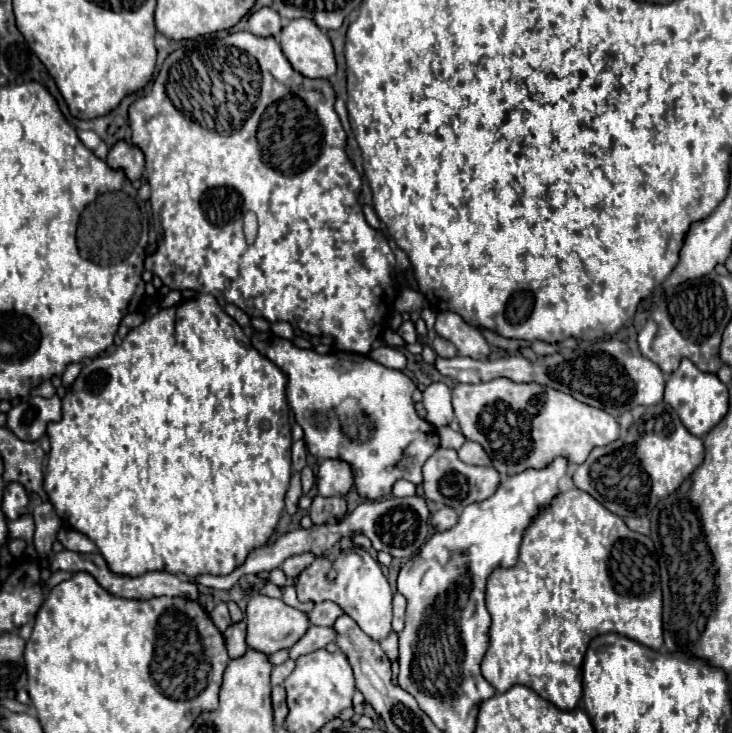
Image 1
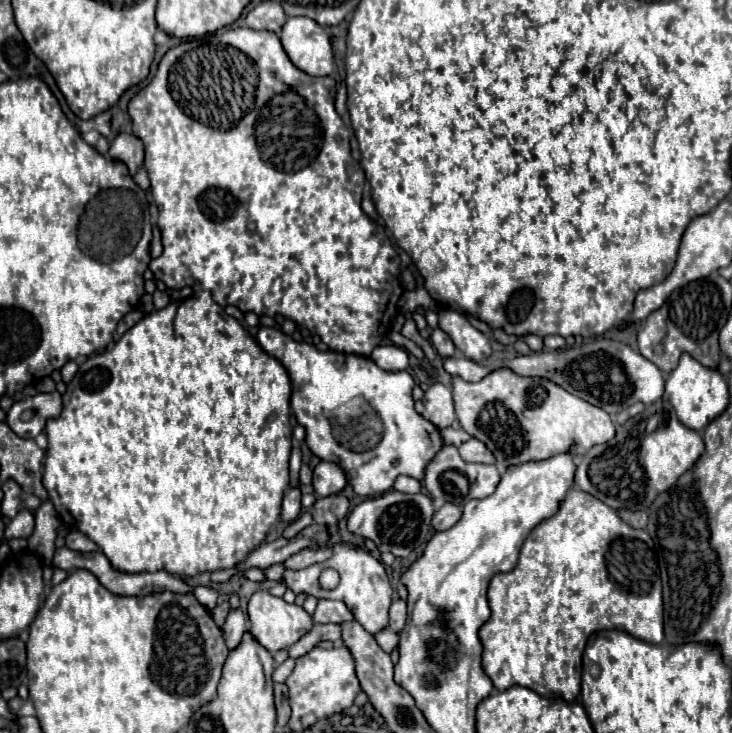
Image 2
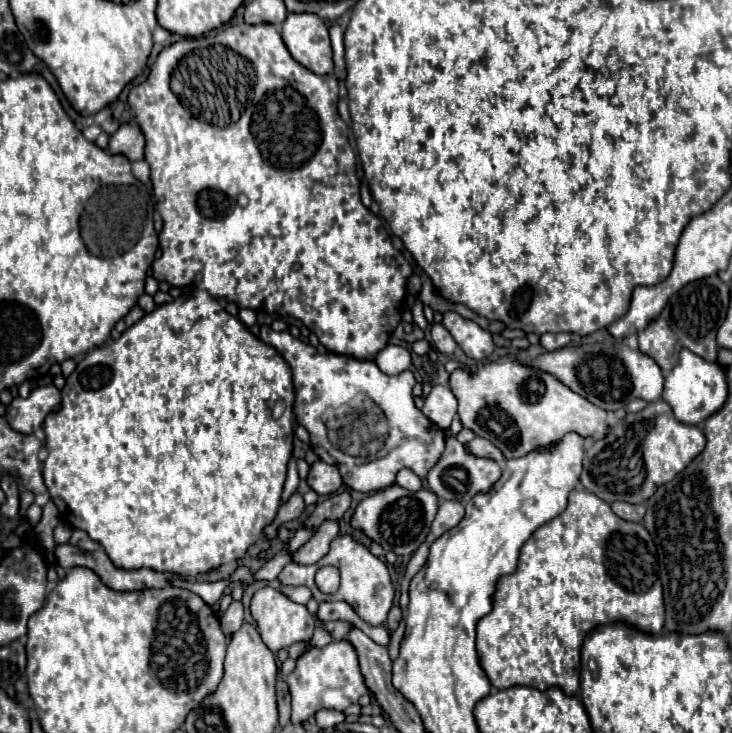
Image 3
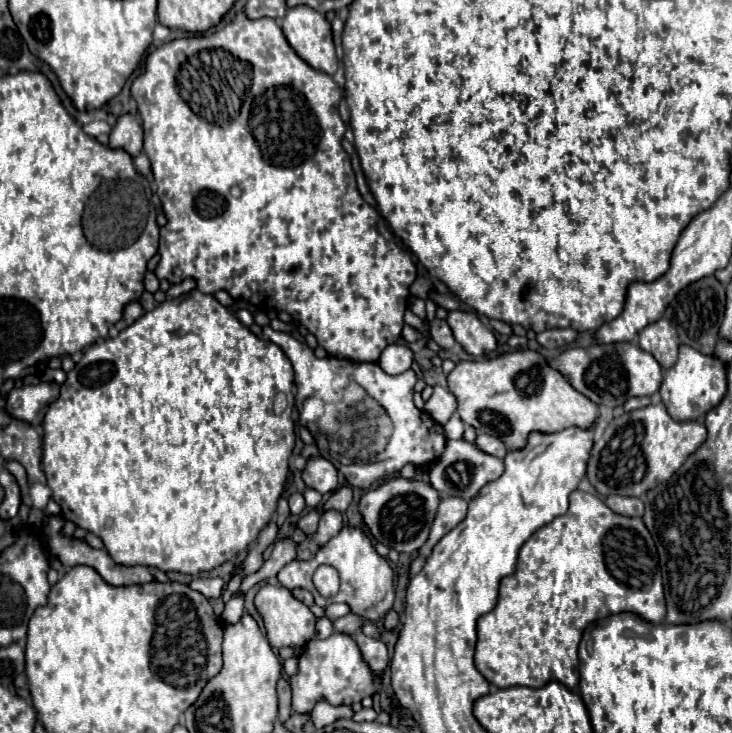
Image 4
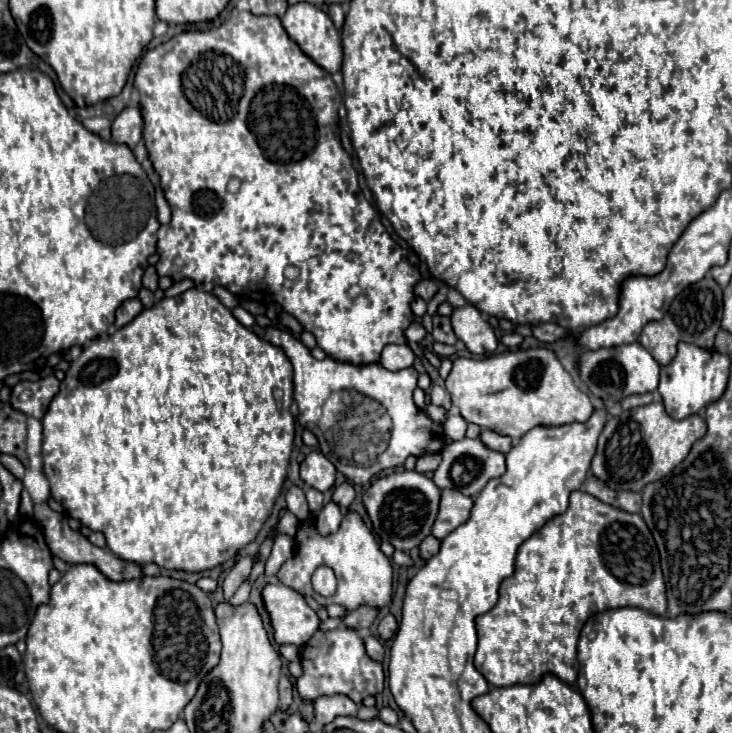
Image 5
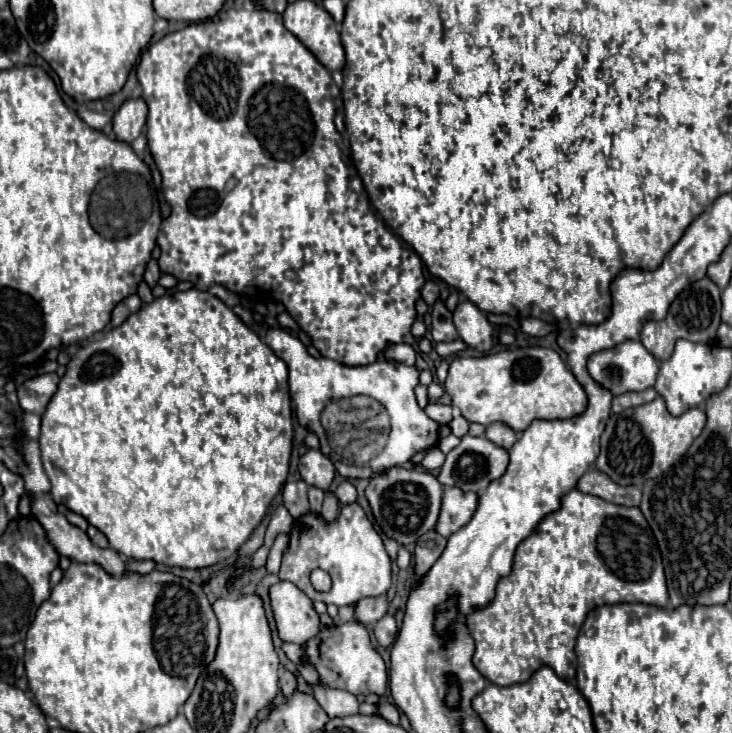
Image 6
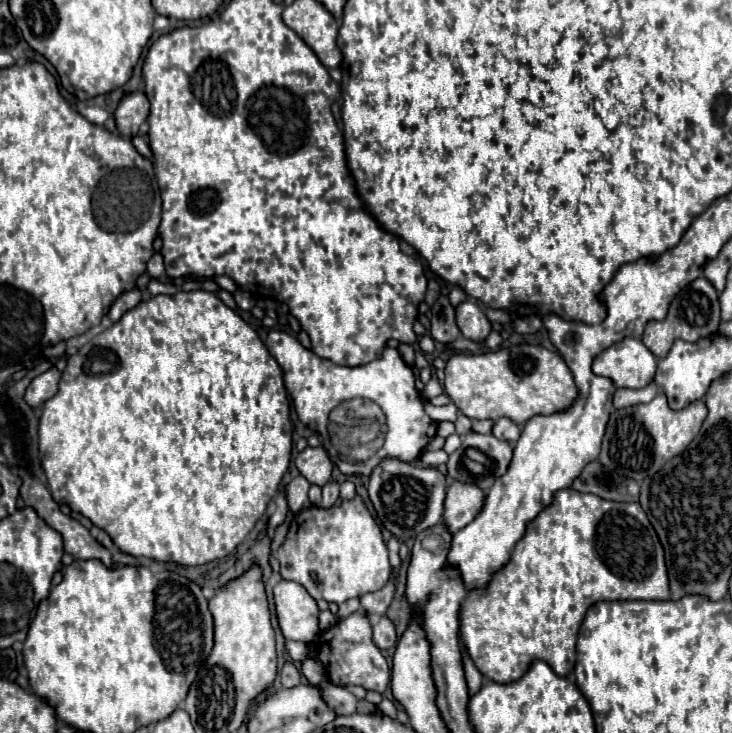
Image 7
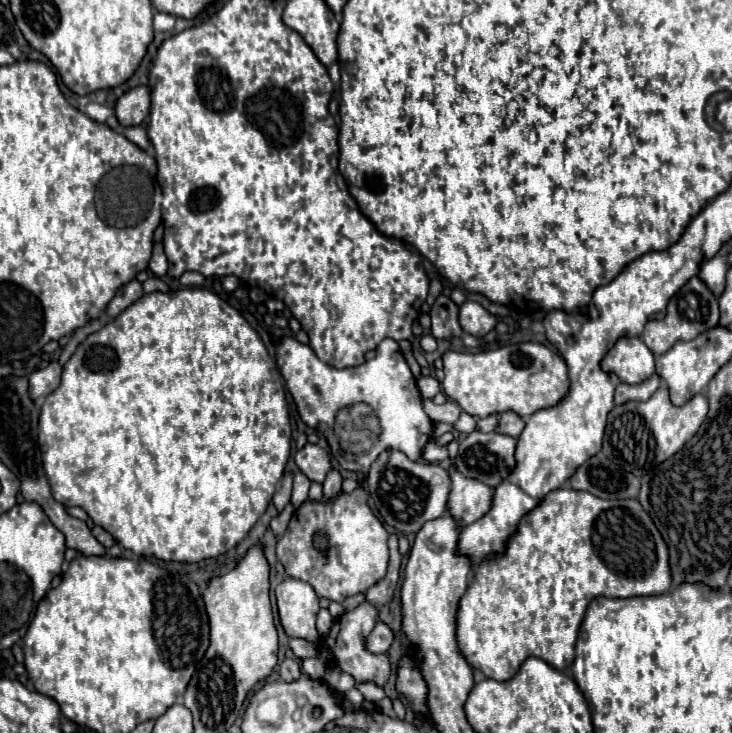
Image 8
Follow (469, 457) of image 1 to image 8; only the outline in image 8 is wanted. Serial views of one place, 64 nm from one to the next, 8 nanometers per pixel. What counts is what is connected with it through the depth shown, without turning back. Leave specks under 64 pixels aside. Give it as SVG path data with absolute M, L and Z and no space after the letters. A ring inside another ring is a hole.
M504 412L504 414L500 414L498 432L508 434L508 436L520 436L522 430L524 430L524 418L516 416L516 412Z

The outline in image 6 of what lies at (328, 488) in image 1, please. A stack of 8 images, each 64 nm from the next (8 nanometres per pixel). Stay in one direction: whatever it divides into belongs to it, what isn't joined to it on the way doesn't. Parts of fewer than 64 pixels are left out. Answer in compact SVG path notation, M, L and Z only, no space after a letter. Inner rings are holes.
M312 448L300 458L298 470L308 486L316 486L322 490L328 490L334 478L332 462L320 450L312 450Z

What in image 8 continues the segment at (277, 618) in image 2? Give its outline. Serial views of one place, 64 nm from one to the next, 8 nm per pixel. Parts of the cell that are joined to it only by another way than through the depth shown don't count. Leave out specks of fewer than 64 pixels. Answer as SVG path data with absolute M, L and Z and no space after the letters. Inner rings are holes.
M286 578L276 586L276 600L280 622L290 638L306 638L308 642L318 640L316 614L320 610L318 596L310 584L296 578Z

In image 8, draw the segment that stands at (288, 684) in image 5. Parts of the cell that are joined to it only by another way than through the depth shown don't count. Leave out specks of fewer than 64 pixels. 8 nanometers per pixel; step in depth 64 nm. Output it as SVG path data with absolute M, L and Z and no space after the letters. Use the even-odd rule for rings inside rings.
M286 658L282 664L280 664L280 678L282 680L286 680L286 682L292 682L292 680L296 680L296 678L300 678L300 664L298 664L298 660L294 660L294 658Z

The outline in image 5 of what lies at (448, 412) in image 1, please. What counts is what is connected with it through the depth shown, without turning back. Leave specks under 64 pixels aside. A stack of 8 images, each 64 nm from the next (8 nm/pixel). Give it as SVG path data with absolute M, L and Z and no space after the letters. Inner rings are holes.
M432 386L432 388L430 388L430 400L432 400L432 404L436 404L436 406L444 406L446 410L452 406L450 400L448 400L448 396L446 396L446 390L444 390L442 386Z

